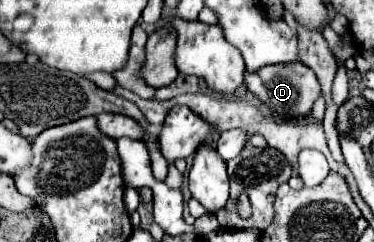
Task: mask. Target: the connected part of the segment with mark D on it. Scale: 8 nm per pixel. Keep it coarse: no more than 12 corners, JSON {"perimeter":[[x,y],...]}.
{"perimeter":[[312,68],[246,72],[250,92],[278,118],[306,118],[320,96]]}

